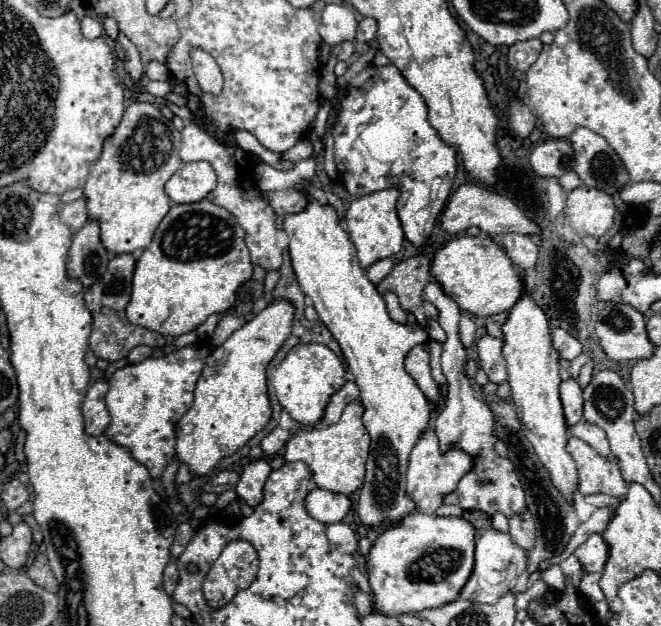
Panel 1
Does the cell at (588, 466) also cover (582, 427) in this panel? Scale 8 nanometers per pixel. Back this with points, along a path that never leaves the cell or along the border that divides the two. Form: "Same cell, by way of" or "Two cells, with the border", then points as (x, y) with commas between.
Two cells, with the border (569, 435), (580, 438), (583, 442), (589, 444), (595, 452), (607, 458), (607, 460), (618, 463)

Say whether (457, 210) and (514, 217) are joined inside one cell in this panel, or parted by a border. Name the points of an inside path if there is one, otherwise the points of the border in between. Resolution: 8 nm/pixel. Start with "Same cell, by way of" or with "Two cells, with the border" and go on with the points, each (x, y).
Same cell, by way of (474, 211), (488, 217)

